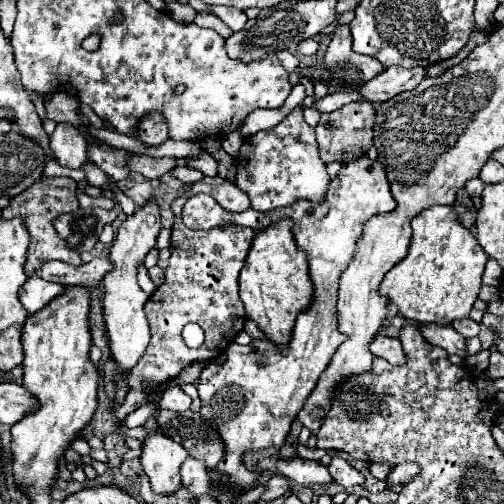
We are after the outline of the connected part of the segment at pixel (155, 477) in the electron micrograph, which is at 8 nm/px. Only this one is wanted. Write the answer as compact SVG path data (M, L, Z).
M151 431L141 445L141 465L155 493L167 495L179 489L179 467L187 459L185 447L167 439L161 431Z

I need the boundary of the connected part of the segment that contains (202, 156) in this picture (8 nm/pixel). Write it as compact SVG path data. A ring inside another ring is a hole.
M199 153L199 155L191 155L185 159L189 167L195 167L195 169L201 169L205 175L215 175L217 171L217 161L207 155L207 153Z

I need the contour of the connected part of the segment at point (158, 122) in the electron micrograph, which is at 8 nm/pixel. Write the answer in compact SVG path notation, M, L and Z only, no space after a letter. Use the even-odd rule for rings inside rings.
M157 111L145 115L139 123L139 139L145 145L161 145L169 135L167 135L167 121L163 119L163 115L159 115Z

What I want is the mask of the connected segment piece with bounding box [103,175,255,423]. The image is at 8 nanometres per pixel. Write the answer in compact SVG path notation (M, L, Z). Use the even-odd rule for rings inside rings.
M219 175L203 177L171 203L175 223L171 229L169 267L165 269L163 285L155 289L155 293L149 297L145 305L145 315L151 327L151 343L145 355L139 359L139 363L131 371L127 371L127 383L131 383L131 391L127 391L127 399L123 399L123 403L115 403L115 363L111 363L111 359L103 363L105 393L111 403L109 413L117 423L121 423L131 411L139 409L147 401L143 383L165 383L175 379L181 373L181 369L185 369L191 363L215 361L243 329L245 307L239 299L237 281L255 231L241 225L223 225L211 231L187 229L181 221L181 207L189 197L197 193L209 193L223 208L239 208L239 203L247 203L245 193L233 181L221 179ZM189 321L199 323L205 331L205 343L199 349L189 349L181 337L181 331Z

